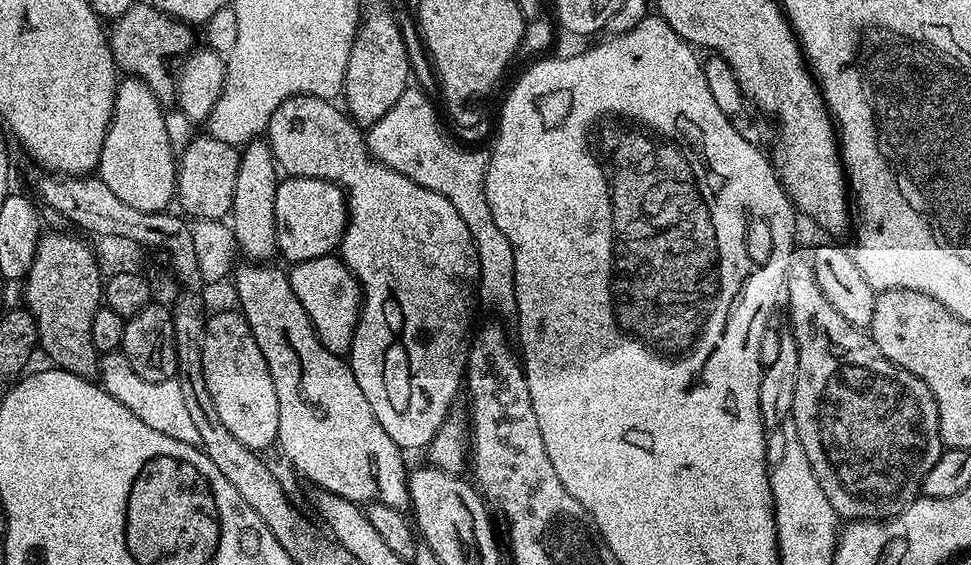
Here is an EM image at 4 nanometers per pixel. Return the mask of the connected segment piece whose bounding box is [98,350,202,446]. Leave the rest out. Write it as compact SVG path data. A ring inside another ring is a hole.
M117 350L103 353L99 357L98 383L118 402L122 402L122 406L126 406L130 414L142 418L142 422L146 422L146 426L151 426L153 430L159 430L170 438L178 438L178 442L197 446L202 442L202 434L198 434L198 429L194 427L176 379L150 382L133 370L123 351Z

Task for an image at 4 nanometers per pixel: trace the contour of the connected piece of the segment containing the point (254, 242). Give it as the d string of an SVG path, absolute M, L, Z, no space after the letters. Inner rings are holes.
M257 138L243 145L238 166L238 182L234 182L234 198L230 213L230 227L236 239L237 249L244 252L249 261L268 262L277 255L276 219L274 218L274 198L278 183L278 165L272 156L272 147Z

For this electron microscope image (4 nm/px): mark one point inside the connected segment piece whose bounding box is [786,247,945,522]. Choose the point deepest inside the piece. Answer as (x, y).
(871, 430)

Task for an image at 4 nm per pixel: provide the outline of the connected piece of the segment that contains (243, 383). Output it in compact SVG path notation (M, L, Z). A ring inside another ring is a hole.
M239 311L216 312L207 317L204 325L204 341L202 342L202 374L206 374L206 390L210 390L210 398L214 402L214 410L218 410L218 418L222 418L226 430L242 442L242 446L253 450L265 450L277 443L278 434L278 394L274 394L274 382L270 378L270 370L266 366L266 358L262 358L262 350L258 350L258 342L254 342L254 334L250 334L250 326Z

